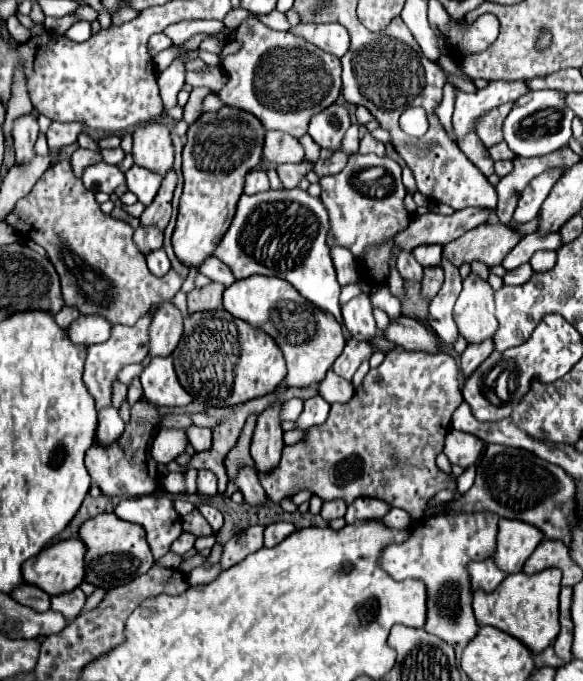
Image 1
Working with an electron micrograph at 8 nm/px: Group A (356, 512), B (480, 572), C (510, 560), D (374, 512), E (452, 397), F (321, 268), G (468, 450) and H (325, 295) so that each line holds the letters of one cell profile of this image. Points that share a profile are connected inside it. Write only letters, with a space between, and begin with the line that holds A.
A D
B
C
E
F H
G

